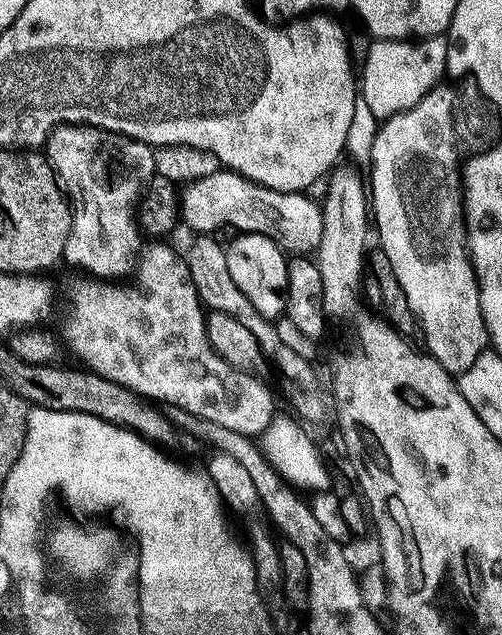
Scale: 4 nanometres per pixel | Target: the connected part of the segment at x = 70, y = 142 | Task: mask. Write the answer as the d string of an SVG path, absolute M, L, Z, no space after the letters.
M59 127L45 144L45 156L59 180L59 186L70 200L72 235L63 255L66 266L88 271L95 281L123 281L131 270L136 270L145 247L145 235L141 230L137 208L147 194L147 189L156 177L154 150L146 143L118 135L112 131L102 131L100 127Z

